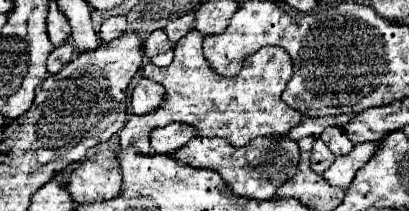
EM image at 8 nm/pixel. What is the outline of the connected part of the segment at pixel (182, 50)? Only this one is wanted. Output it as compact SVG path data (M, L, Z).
M190 31L174 47L174 61L168 67L156 67L152 63L148 63L144 67L144 77L146 79L152 79L152 81L156 81L156 83L160 83L160 85L166 87L166 101L154 113L148 113L148 115L132 115L130 117L130 121L126 123L126 127L120 133L120 147L122 149L134 147L140 155L150 155L152 153L150 139L148 139L150 137L150 131L154 127L166 127L170 123L188 123L190 127L196 129L198 137L222 137L222 139L228 139L232 147L244 147L246 143L250 143L252 139L262 137L262 135L286 133L294 125L300 123L302 115L298 111L290 109L280 99L284 87L288 85L288 81L292 77L292 61L290 61L290 57L288 57L286 51L282 51L280 47L262 47L260 51L256 51L254 55L250 55L246 59L246 65L242 67L242 73L238 77L226 79L226 77L216 75L208 67L204 55L202 55L202 41L204 41L204 37L198 31Z

